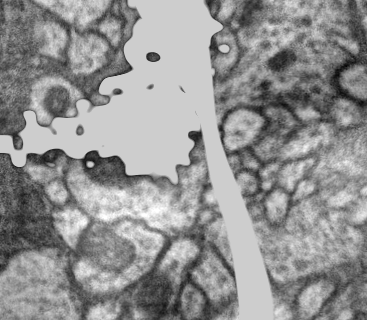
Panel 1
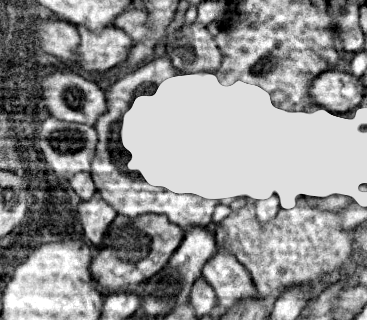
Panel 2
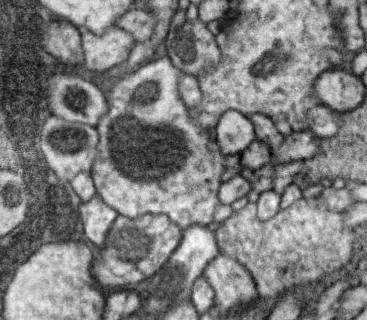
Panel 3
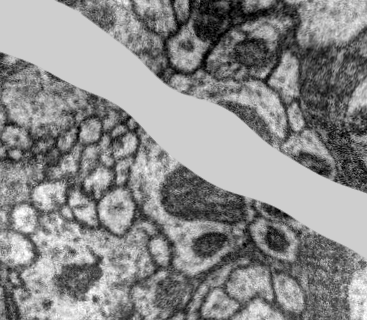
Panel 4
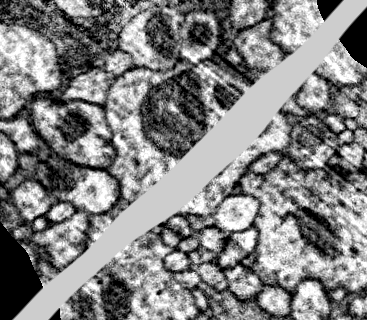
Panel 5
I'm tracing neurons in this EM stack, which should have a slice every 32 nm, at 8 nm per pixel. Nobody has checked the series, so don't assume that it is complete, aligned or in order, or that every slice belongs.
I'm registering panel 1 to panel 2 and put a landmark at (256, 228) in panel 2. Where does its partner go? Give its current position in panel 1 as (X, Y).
(267, 224)

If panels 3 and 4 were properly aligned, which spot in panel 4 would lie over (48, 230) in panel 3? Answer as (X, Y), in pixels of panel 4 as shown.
(336, 69)

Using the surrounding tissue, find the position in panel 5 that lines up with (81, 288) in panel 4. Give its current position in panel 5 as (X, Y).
(322, 222)

